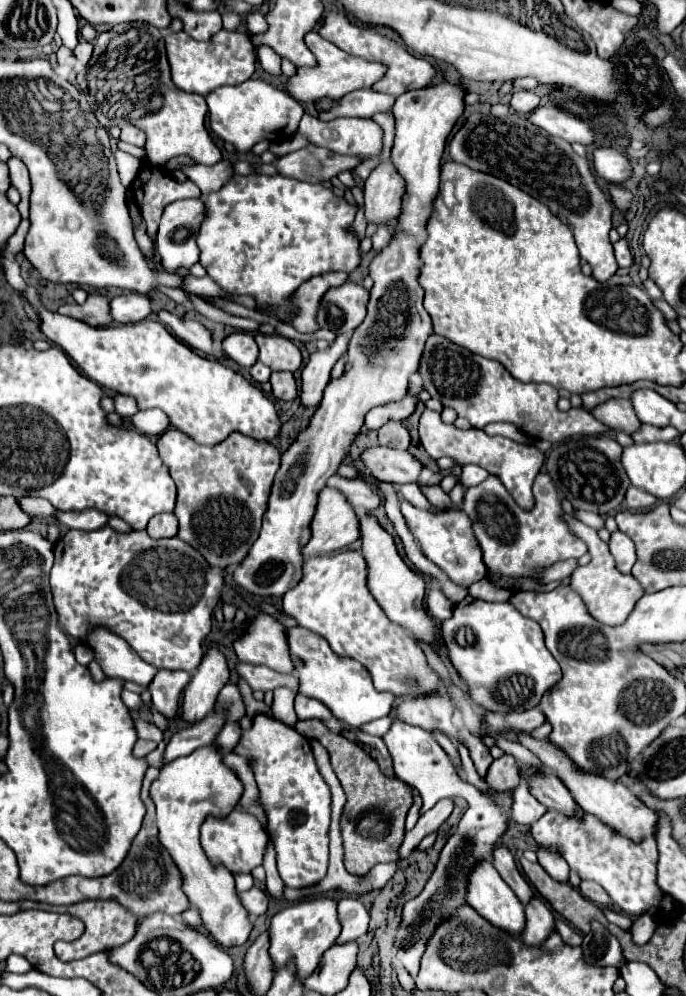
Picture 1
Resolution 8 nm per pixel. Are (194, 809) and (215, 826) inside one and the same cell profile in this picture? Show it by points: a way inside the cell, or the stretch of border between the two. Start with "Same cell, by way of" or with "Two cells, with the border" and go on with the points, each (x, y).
Two cells, with the border (234, 876), (224, 867), (211, 865), (211, 862), (206, 858), (205, 852), (201, 847), (200, 828), (209, 815), (224, 817), (234, 808), (239, 807)

